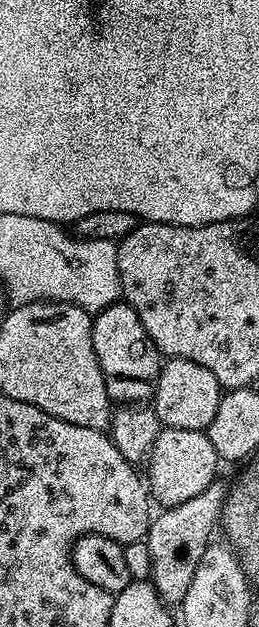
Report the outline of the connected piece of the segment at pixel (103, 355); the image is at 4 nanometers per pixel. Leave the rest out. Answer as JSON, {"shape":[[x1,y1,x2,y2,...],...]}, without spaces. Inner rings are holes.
{"shape":[[118,301,110,307,104,307,93,315,93,344,95,357,103,369,110,400,117,405,141,405,152,400,159,373,163,366,163,356,147,337,139,313,131,309,128,303]]}

